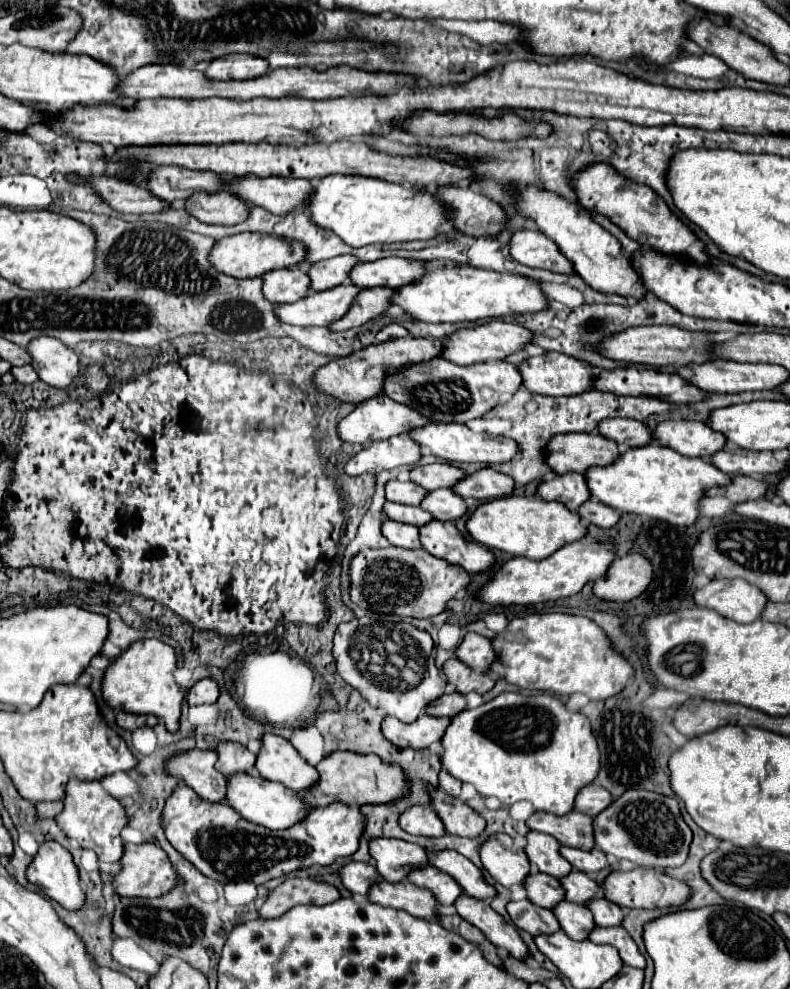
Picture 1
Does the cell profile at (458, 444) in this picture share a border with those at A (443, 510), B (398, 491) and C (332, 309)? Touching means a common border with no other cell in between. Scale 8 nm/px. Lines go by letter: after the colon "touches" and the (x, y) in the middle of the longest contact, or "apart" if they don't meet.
A: apart
B: apart
C: apart

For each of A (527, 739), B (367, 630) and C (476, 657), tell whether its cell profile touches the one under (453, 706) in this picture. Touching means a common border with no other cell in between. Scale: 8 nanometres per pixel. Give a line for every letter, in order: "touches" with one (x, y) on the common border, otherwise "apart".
A: touches (458, 713)
B: touches (433, 702)
C: apart

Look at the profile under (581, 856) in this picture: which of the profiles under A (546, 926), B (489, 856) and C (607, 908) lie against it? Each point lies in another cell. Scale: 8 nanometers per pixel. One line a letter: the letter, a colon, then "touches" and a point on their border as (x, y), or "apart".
A: apart
B: apart
C: apart

